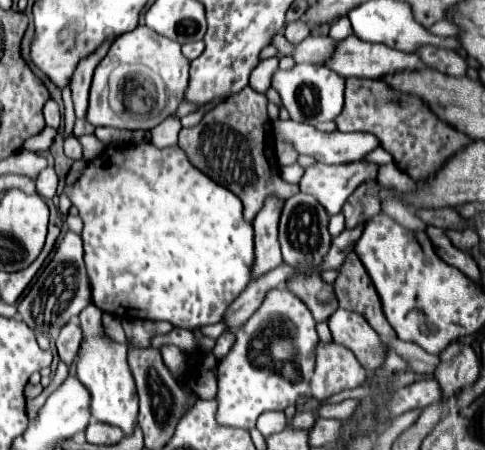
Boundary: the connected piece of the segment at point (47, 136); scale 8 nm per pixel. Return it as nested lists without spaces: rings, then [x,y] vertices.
[[[45,127],[39,135],[33,135],[33,137],[29,137],[29,139],[27,139],[27,141],[23,143],[23,149],[33,151],[33,153],[43,153],[43,151],[47,151],[47,149],[51,147],[51,143],[53,143],[55,135],[57,135],[57,129]]]

